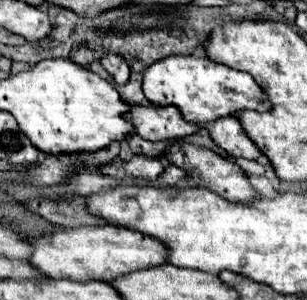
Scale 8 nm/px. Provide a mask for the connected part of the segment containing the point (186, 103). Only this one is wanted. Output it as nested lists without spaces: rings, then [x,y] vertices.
[[[194,55],[166,57],[164,61],[156,61],[150,67],[146,67],[142,91],[146,99],[154,105],[176,105],[182,117],[196,125],[208,125],[218,117],[236,115],[242,109],[270,109],[270,101],[266,99],[264,91],[248,73],[222,63],[214,63],[208,57]]]

